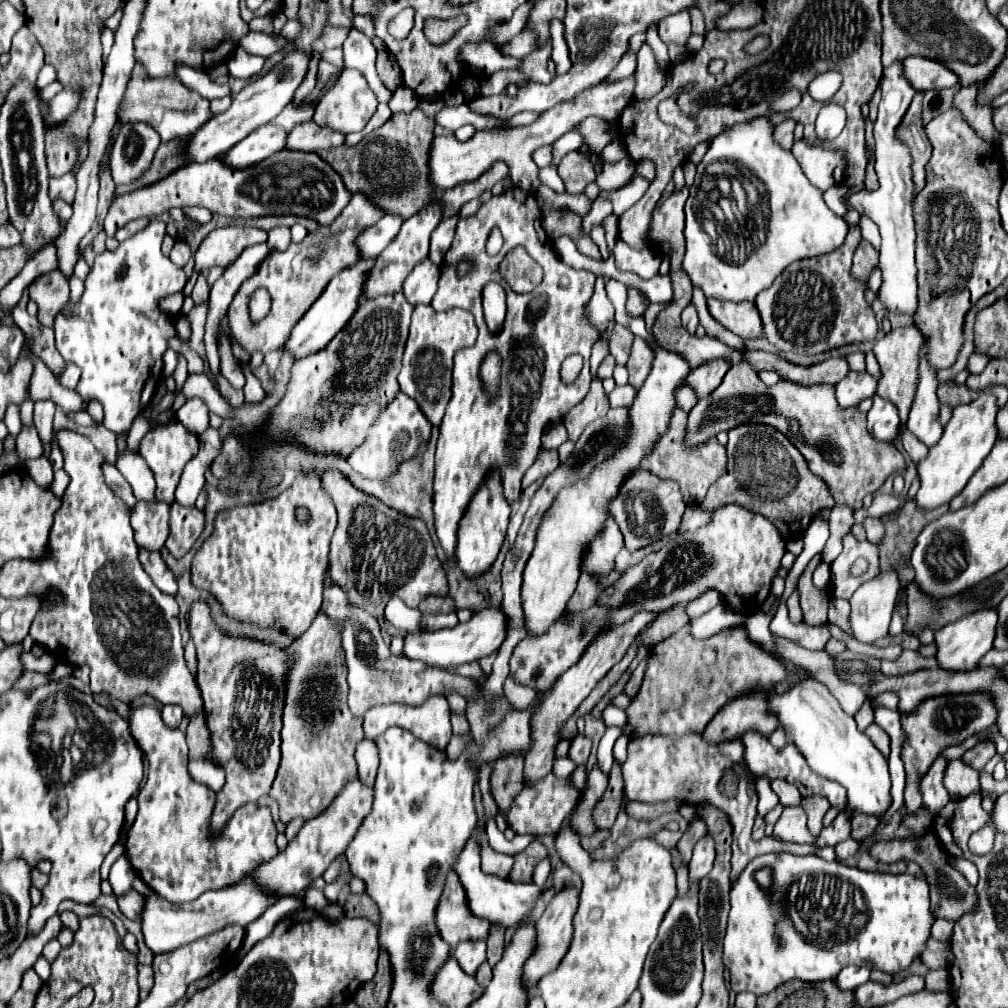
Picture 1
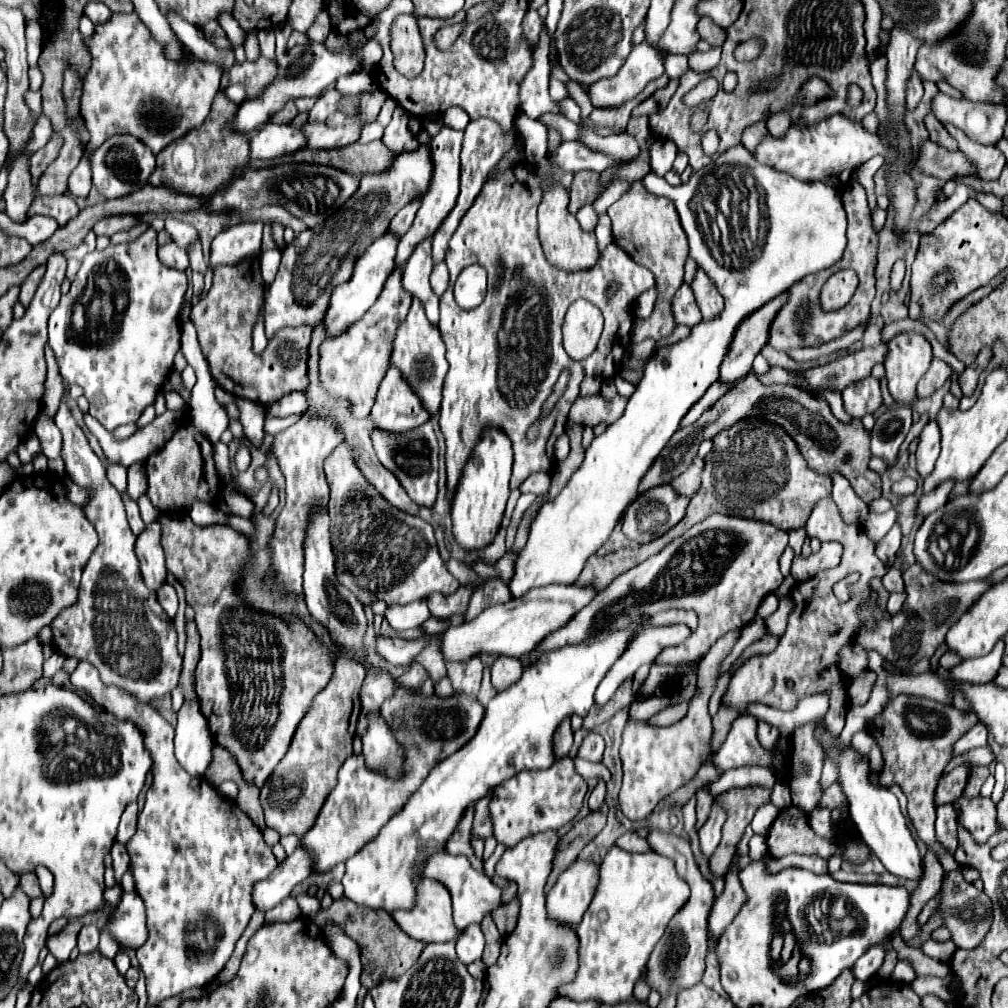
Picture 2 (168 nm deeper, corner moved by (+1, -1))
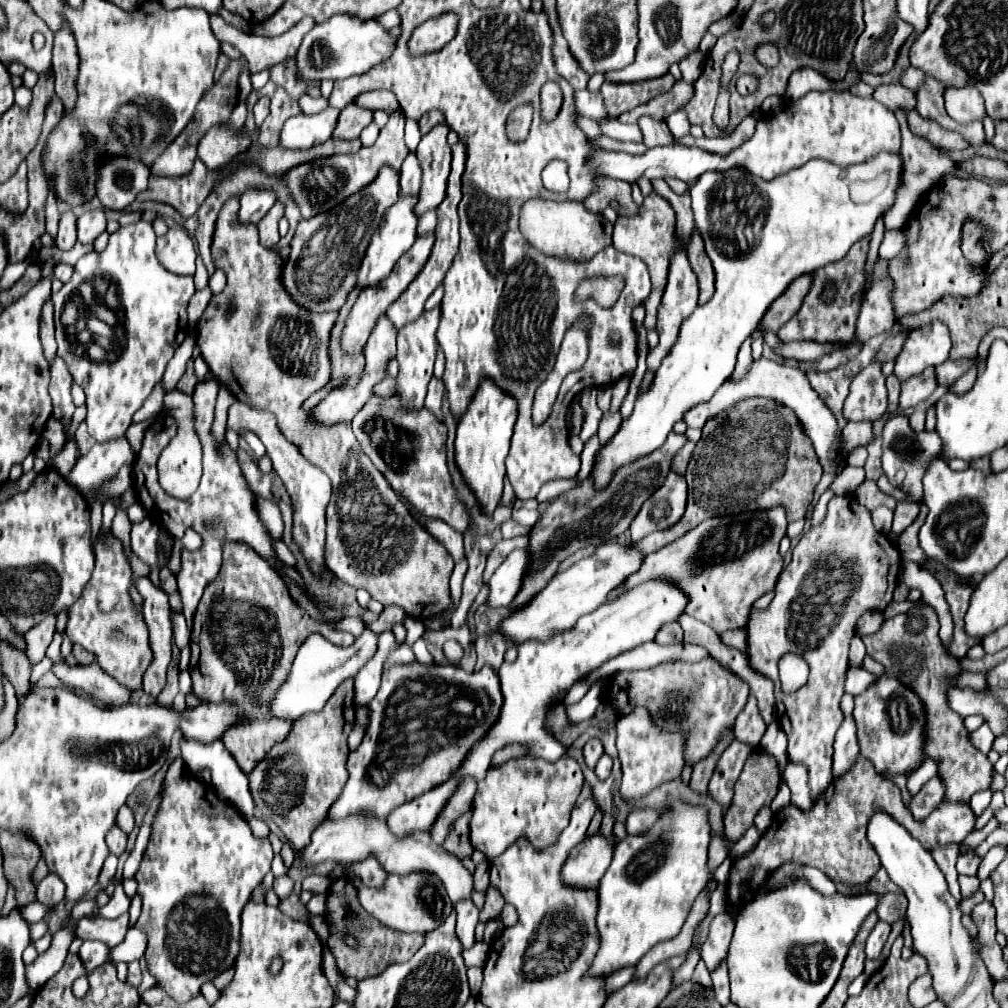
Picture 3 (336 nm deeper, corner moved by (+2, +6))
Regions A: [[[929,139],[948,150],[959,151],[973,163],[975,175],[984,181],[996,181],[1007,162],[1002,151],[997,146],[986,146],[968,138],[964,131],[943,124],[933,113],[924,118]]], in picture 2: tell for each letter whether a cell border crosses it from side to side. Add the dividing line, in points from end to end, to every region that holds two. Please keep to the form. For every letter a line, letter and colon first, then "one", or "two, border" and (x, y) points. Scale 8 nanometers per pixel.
A: two, border (944, 124), (943, 126), (957, 142), (959, 149)

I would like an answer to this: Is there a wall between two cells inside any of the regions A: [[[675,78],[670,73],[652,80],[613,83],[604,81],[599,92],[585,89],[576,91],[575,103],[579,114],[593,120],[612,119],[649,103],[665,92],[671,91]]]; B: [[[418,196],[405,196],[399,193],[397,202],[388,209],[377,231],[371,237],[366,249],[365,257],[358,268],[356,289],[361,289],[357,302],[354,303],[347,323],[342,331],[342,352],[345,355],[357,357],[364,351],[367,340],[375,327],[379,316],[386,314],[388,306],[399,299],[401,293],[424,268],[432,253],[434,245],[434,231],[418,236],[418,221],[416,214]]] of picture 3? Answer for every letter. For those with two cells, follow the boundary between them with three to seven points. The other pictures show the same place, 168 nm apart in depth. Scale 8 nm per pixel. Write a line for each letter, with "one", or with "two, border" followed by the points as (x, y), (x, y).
A: two, border (600, 91), (605, 110), (612, 116)
B: two, border (418, 236), (407, 251), (392, 266), (386, 276), (376, 283), (361, 289)

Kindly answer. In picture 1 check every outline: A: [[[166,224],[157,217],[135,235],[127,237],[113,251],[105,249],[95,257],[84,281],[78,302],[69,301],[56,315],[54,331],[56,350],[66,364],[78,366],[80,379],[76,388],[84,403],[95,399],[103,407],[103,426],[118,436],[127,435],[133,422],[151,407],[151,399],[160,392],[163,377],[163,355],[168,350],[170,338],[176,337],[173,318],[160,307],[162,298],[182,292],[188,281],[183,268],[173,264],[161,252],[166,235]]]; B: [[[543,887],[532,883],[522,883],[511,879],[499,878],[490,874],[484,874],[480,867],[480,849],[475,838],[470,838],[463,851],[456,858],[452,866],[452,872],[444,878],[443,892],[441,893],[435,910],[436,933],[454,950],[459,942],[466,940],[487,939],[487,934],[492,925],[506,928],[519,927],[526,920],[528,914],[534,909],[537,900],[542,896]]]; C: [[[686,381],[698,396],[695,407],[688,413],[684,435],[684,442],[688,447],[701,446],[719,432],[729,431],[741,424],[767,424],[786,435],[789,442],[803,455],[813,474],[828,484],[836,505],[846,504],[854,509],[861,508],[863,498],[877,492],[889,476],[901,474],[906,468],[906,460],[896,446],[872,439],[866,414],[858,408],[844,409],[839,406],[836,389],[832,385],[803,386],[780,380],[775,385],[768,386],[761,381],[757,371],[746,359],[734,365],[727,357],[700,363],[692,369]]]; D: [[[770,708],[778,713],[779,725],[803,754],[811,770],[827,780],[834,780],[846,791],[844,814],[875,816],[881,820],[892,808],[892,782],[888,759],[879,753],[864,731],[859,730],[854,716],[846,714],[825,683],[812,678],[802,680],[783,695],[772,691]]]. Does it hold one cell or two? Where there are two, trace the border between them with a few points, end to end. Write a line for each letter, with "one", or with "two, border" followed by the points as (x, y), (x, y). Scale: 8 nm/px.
A: one
B: two, border (452, 871), (462, 887), (466, 907), (477, 917), (487, 919), (492, 924)
C: two, border (733, 364), (722, 378), (720, 384), (713, 391), (698, 399)
D: one

